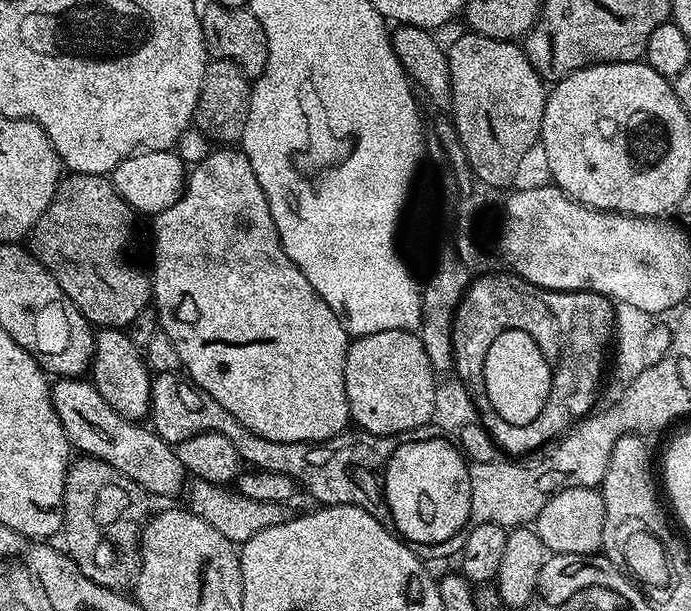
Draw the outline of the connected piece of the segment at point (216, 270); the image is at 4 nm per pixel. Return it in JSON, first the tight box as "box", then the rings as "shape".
{"box":[151,146,350,444],"shape":[[[232,146],[217,147],[208,157],[195,165],[187,173],[184,193],[170,210],[162,210],[151,221],[152,224],[152,300],[156,312],[160,315],[159,327],[174,342],[178,350],[180,367],[192,383],[198,385],[214,402],[219,402],[246,430],[258,434],[262,438],[270,438],[274,442],[302,442],[303,444],[319,444],[332,436],[345,431],[349,427],[348,399],[346,398],[346,354],[350,337],[334,310],[326,306],[326,302],[306,282],[306,274],[298,270],[298,266],[284,252],[284,245],[280,242],[280,233],[276,231],[276,224],[272,221],[270,206],[266,202],[266,194],[262,186],[258,186],[258,174],[254,174],[254,166],[250,166],[250,158],[242,150]]]}

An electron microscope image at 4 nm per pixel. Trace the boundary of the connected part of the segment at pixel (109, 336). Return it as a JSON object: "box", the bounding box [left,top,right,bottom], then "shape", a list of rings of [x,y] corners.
{"box":[90,328,153,422],"shape":[[[101,328],[95,333],[96,351],[92,354],[90,379],[98,394],[102,394],[106,402],[110,402],[119,416],[140,422],[149,415],[152,406],[153,377],[141,345],[136,345],[128,334],[119,328]]]}

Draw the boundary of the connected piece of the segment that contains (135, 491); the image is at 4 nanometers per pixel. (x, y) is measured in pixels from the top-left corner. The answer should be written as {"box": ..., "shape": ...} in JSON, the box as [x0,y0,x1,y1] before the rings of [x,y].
{"box":[63,458,150,590],"shape":[[[80,458],[64,477],[63,547],[98,586],[124,590],[135,581],[140,567],[140,533],[149,519],[150,497],[126,474],[101,460]]]}

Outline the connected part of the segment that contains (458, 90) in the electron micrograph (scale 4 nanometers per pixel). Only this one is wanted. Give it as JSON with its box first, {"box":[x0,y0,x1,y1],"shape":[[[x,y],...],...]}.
{"box":[446,30,549,188],"shape":[[[471,30],[465,33],[446,48],[453,92],[450,119],[456,125],[456,138],[459,147],[464,149],[465,160],[472,167],[473,177],[481,185],[504,188],[519,174],[520,163],[527,158],[528,151],[537,147],[549,89],[519,43],[486,38],[482,33]]]}

